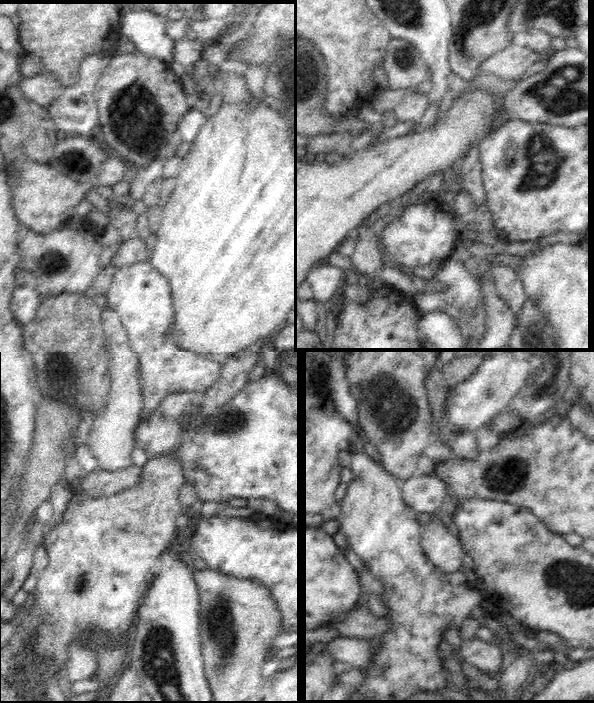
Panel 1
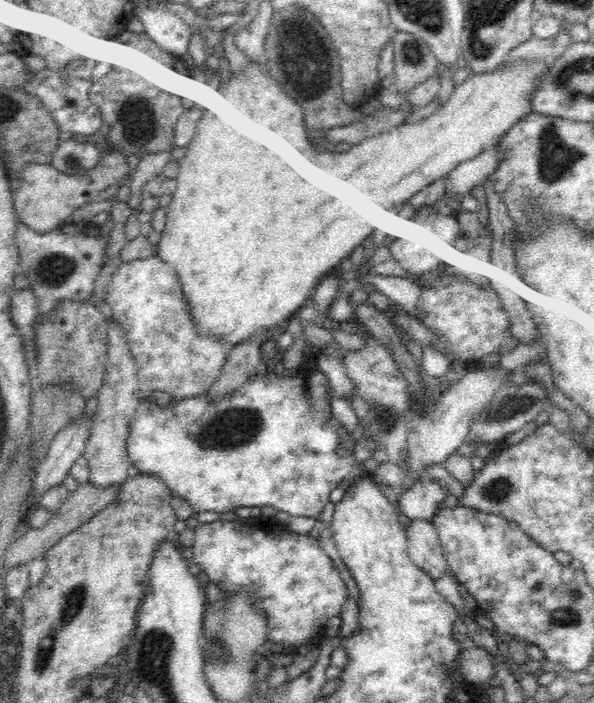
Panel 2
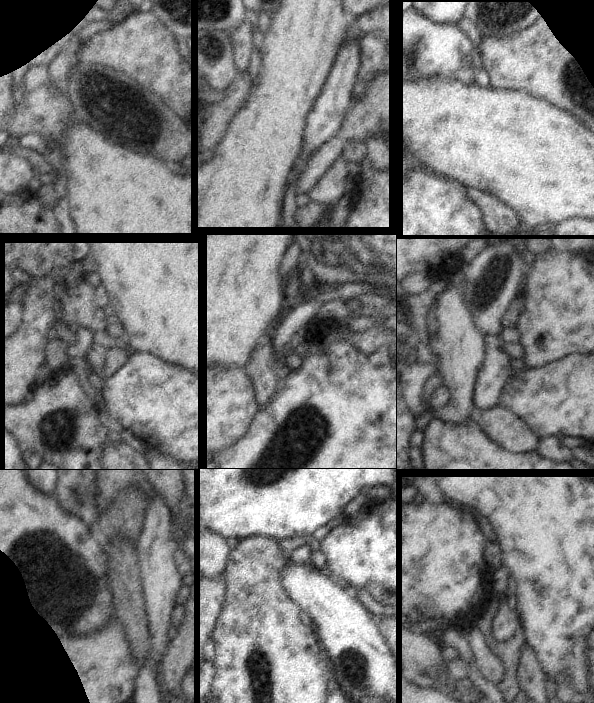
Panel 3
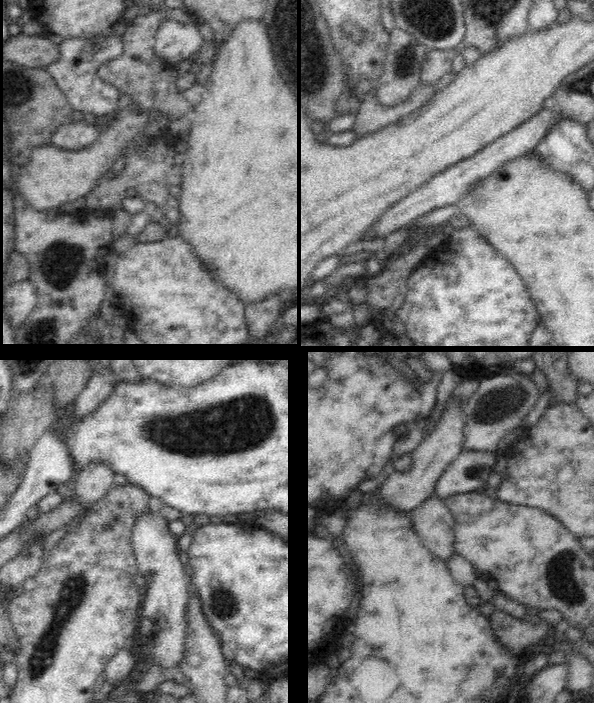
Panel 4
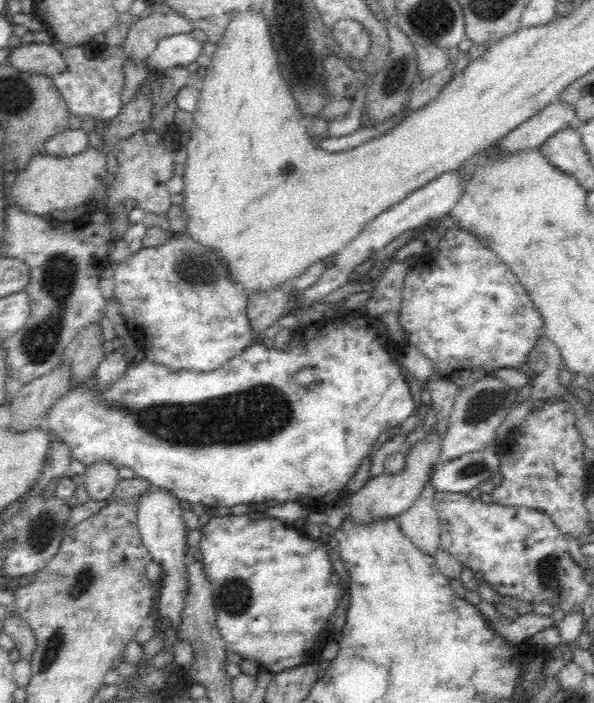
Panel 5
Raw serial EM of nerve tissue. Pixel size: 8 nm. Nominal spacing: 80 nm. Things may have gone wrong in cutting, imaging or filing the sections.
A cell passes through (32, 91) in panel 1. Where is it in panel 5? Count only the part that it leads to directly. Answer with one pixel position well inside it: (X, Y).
(92, 85)

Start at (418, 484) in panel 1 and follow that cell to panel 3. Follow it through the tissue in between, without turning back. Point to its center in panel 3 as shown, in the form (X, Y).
(494, 372)

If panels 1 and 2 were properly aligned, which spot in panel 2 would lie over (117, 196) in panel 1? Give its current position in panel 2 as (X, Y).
(117, 198)

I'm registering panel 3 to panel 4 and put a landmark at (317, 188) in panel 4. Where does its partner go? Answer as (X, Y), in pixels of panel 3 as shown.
(212, 206)

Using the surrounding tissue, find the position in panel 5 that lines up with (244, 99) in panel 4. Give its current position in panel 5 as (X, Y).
(241, 107)

